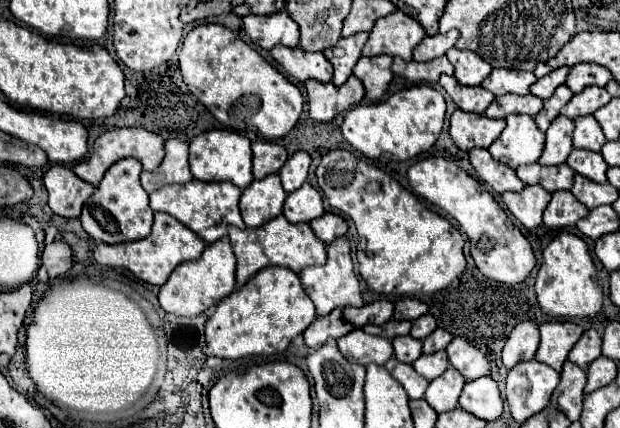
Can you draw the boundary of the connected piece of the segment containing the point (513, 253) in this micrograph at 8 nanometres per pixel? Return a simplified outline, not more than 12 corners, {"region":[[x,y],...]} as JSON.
{"region":[[414,163],[418,195],[470,239],[484,277],[516,285],[536,257],[510,217],[456,163]]}

